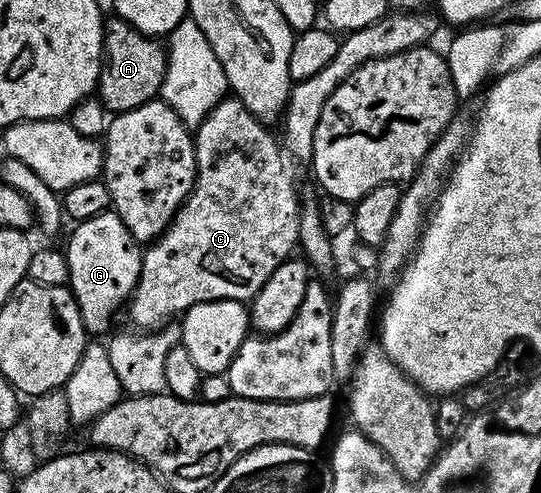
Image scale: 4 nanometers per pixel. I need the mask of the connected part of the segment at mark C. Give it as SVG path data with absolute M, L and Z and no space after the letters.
M224 98L218 104L212 106L202 122L194 129L193 139L195 142L195 185L187 195L186 200L175 211L175 217L171 224L160 234L159 239L150 241L142 249L143 261L141 262L141 272L133 295L126 305L125 312L131 315L134 326L139 330L158 329L166 316L178 317L187 311L194 304L200 304L206 300L242 300L249 302L255 296L257 290L261 288L261 282L277 270L277 266L282 260L288 259L296 251L299 242L299 210L301 207L300 197L297 198L295 190L295 172L291 169L291 160L287 157L287 152L275 141L275 136L270 132L268 125L264 121L258 120L245 105L234 98Z

